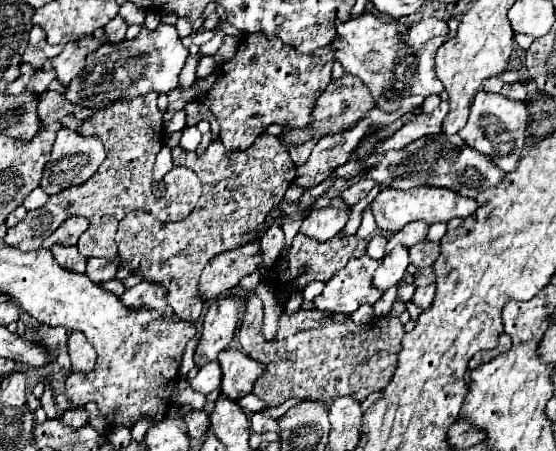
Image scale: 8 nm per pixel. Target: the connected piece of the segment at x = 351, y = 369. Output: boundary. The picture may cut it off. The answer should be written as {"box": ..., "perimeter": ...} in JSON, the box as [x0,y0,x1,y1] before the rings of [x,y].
{"box":[238,296,404,406],"perimeter":[[[250,296],[238,328],[238,340],[252,360],[266,366],[266,372],[254,382],[252,394],[266,400],[268,406],[278,406],[280,394],[324,402],[334,402],[340,396],[364,400],[368,394],[382,390],[390,382],[396,352],[404,338],[404,326],[396,316],[380,316],[368,324],[354,324],[352,318],[336,322],[320,310],[298,310],[290,316],[282,312],[274,340],[264,338],[262,324],[262,302],[256,296]]]}

